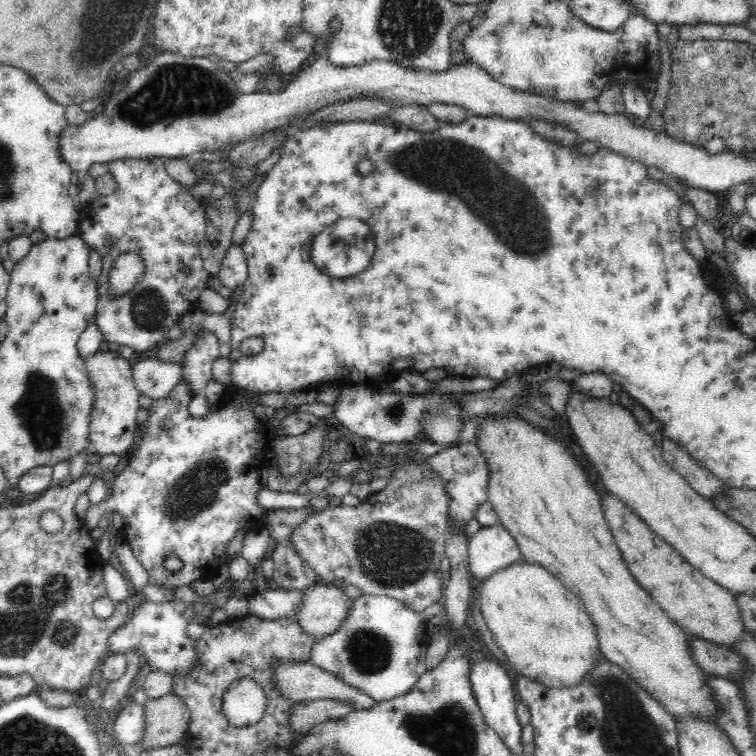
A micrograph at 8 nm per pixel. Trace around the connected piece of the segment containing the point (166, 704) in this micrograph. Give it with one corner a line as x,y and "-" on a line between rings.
173,692
148,700
144,716
145,729
141,746
145,750
179,744
184,741
191,723
186,703

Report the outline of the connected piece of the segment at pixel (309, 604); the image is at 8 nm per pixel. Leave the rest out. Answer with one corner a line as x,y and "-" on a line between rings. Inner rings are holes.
334,584
303,590
303,601
294,617
306,634
328,636
346,624
353,599

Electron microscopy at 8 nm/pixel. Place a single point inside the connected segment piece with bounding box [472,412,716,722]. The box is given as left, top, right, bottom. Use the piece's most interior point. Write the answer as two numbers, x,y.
539,493

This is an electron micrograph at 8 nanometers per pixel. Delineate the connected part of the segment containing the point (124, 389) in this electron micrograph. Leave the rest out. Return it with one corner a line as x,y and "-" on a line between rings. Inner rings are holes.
108,350
106,353
98,351
92,355
92,358
85,359
86,368
89,372
90,382
94,391
95,403
91,414
91,425
89,428
89,441
92,453
96,457
109,454
124,454
130,444
132,444
132,434
138,427
136,423
136,414
140,410
139,392
133,383
131,366
128,360
124,359
118,353

